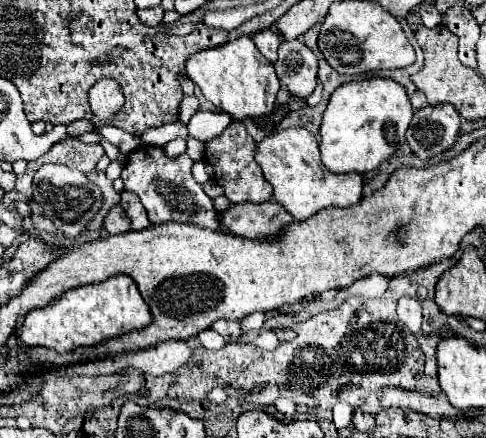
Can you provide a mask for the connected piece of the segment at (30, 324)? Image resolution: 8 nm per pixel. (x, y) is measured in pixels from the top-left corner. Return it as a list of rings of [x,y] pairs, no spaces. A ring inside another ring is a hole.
[[[118,274],[100,284],[68,290],[60,298],[48,302],[42,310],[30,310],[20,328],[20,340],[30,348],[44,346],[56,350],[58,354],[64,354],[72,352],[78,346],[94,346],[126,332],[140,330],[150,322],[152,314],[140,296],[136,282],[126,274]]]

